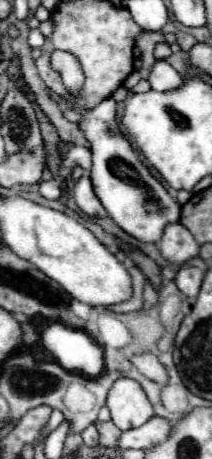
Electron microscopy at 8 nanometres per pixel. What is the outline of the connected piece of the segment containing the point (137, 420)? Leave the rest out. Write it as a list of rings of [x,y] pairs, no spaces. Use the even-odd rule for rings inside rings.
[[[118,378],[114,382],[108,392],[108,408],[112,414],[112,422],[120,430],[142,426],[154,416],[154,408],[144,388],[132,378]]]

